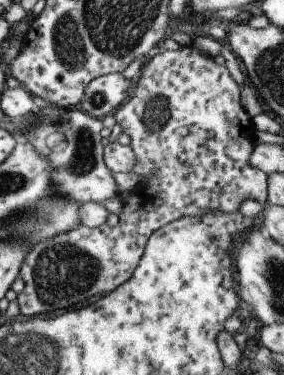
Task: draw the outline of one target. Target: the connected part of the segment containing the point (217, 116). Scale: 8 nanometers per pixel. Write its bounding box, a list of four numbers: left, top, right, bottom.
[17,43,268,317]

